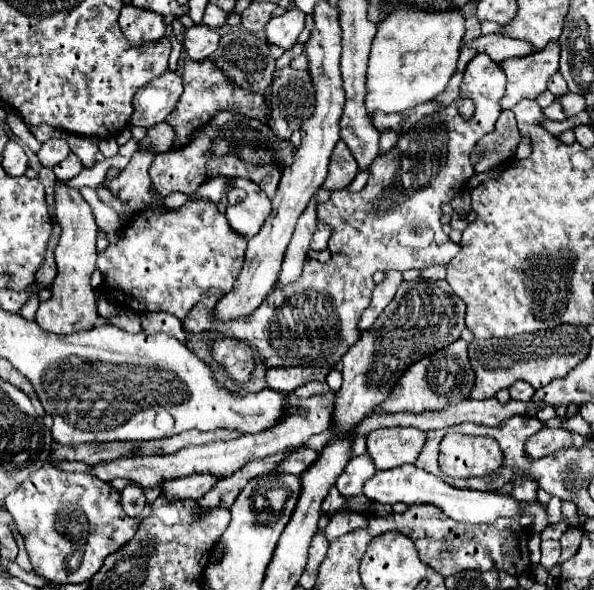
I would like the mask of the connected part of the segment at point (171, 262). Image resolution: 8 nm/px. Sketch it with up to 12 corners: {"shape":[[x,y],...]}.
{"shape":[[215,202],[133,214],[99,292],[185,320],[227,294],[247,238]]}

